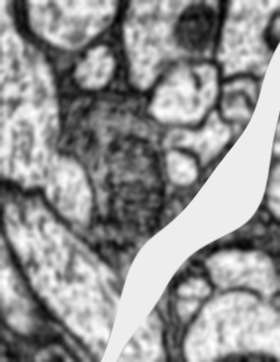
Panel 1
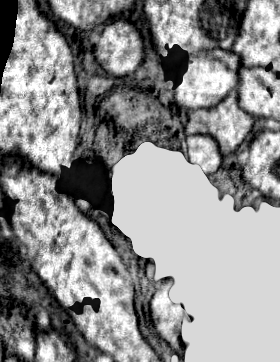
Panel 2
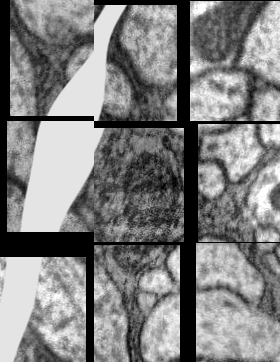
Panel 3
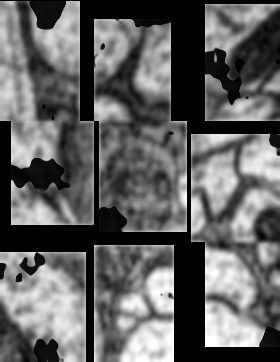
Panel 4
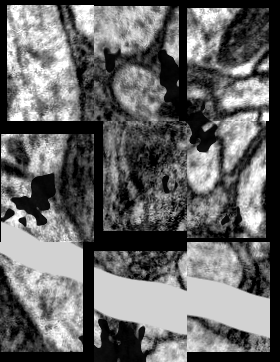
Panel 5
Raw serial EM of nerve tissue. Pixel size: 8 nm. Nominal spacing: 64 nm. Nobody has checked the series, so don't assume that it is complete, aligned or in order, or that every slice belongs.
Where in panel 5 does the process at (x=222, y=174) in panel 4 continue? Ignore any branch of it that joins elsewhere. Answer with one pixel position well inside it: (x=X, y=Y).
(x=234, y=121)

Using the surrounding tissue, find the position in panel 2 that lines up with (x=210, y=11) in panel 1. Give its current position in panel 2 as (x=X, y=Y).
(x=224, y=3)

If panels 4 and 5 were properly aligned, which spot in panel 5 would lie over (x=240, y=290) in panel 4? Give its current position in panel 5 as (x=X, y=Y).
(x=230, y=275)

